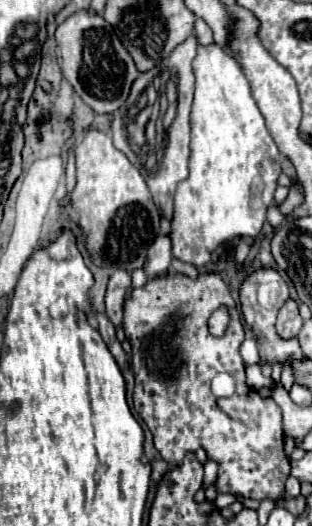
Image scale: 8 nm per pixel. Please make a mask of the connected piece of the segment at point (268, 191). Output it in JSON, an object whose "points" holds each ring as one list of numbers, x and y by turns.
{"points":[[199,45,199,51,197,51,197,57,193,61,193,71,195,71,195,77,197,77,197,83,195,83,195,101,193,101,193,129,191,129,191,159,189,159,189,177,177,185,177,191,175,191,175,205,173,205,173,219,171,219,171,243,173,243,173,257,179,259,179,261,185,261,185,263,193,263,195,267,205,267,209,261,211,261,211,255,217,247,221,247,225,241,233,239,233,237,257,237,259,231,261,231,261,225,265,221,265,211,267,207,273,203,273,193,275,193,275,187,277,187,277,175,281,171,281,153,273,141,273,137,269,135,267,127,265,127,265,119,251,95,251,89,249,89,249,81,245,79,239,63,229,57,219,45,209,45,209,47,203,47]]}

